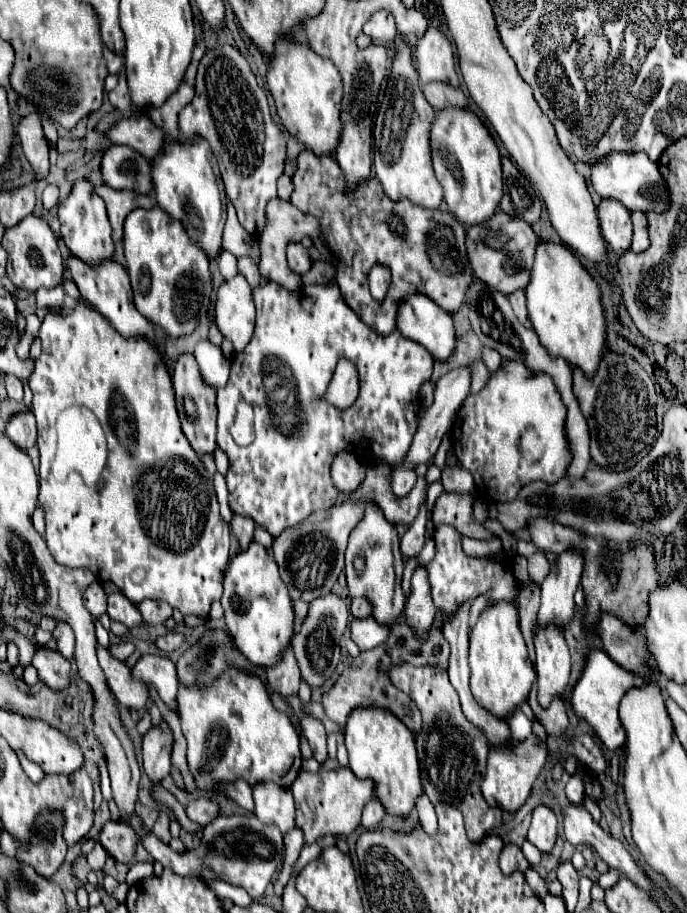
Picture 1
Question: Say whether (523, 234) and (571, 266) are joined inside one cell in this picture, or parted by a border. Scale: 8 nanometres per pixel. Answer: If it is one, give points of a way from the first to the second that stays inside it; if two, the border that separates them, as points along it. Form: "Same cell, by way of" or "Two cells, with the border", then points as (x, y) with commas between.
Two cells, with the border (524, 289), (529, 284), (531, 271), (534, 265), (535, 251), (537, 245), (540, 243), (540, 239)

